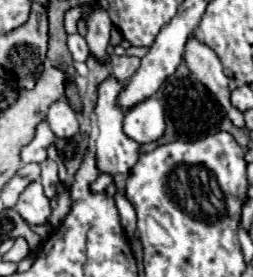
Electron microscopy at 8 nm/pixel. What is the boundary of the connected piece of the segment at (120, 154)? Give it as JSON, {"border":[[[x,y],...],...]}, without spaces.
{"border":[[[108,78],[100,88],[98,88],[98,104],[96,104],[96,116],[98,116],[98,128],[100,128],[100,136],[96,140],[96,160],[98,160],[98,168],[100,172],[110,172],[110,174],[126,174],[132,170],[132,166],[138,162],[140,158],[140,144],[132,138],[128,138],[122,130],[122,120],[124,114],[120,108],[116,108],[116,96],[120,92],[124,84]]]}

